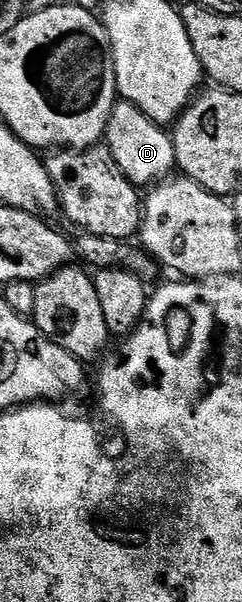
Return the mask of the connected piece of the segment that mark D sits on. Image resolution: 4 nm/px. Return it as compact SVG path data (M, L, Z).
M116 101L111 109L105 145L109 152L113 152L113 160L117 160L121 172L125 172L127 179L137 188L150 187L166 179L176 169L174 137L164 127L149 120L149 116L131 102Z

